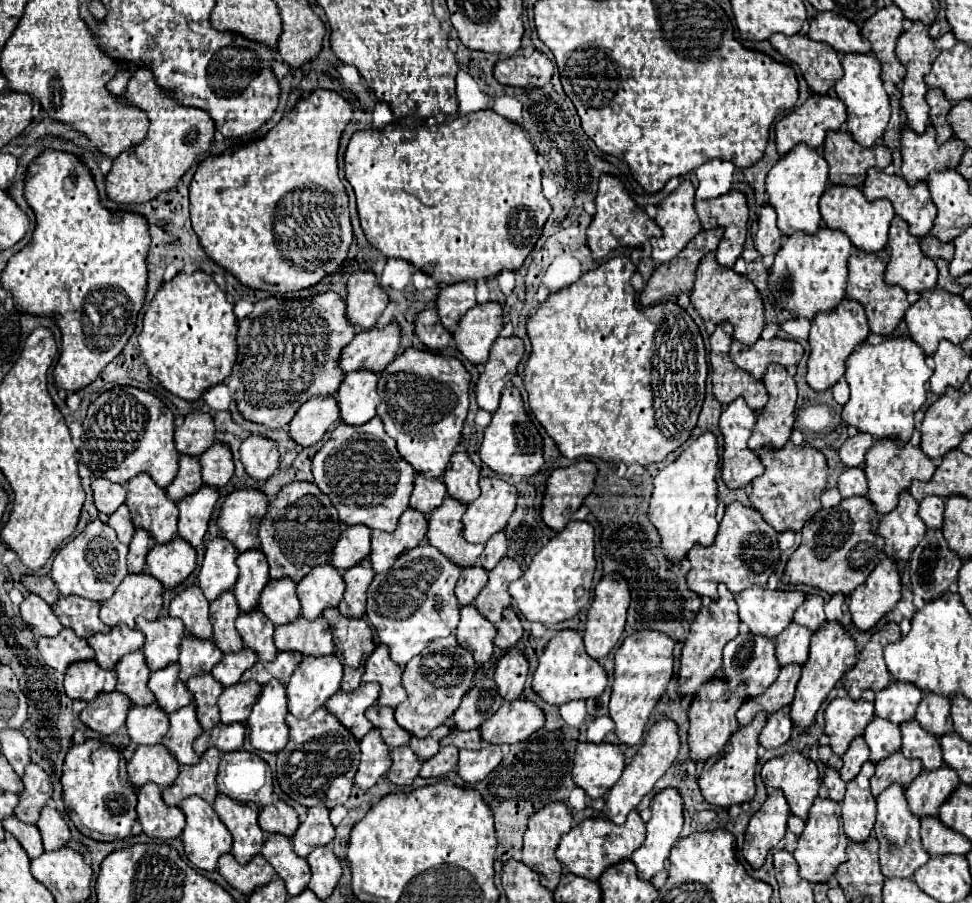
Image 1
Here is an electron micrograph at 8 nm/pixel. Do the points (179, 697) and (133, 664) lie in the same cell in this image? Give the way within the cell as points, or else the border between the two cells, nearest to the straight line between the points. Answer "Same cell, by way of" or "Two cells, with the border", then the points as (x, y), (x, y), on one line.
Two cells, with the border (151, 672), (148, 680), (148, 688), (150, 689), (150, 692), (152, 692), (153, 694), (154, 703)

